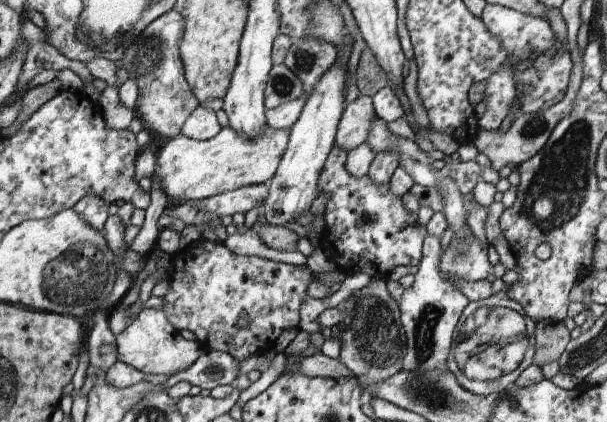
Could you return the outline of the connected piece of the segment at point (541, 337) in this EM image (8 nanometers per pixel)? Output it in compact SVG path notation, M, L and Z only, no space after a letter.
M545 320L536 324L536 351L532 364L542 368L546 363L557 361L570 342L564 321Z

